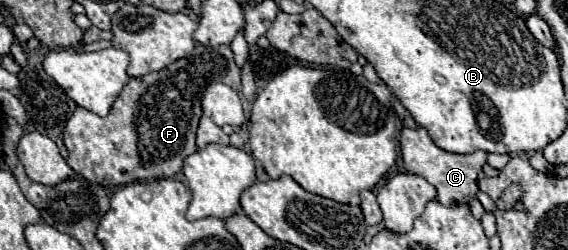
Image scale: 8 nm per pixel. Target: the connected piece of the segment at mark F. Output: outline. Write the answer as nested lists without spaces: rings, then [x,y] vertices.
[[[197,44],[191,56],[159,72],[129,78],[105,118],[77,108],[63,132],[63,142],[69,150],[67,164],[75,174],[101,186],[175,178],[183,160],[197,150],[195,130],[201,118],[201,94],[215,78],[233,86],[233,90],[241,90],[241,68],[235,64],[231,46],[213,48]]]

